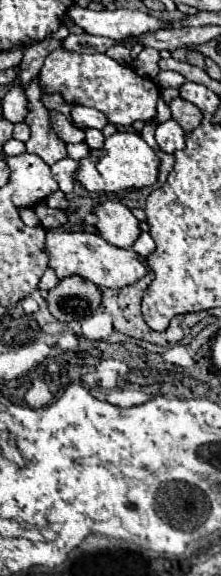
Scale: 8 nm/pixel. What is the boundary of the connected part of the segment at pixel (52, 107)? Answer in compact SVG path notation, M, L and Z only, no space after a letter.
M41 93L41 103L47 111L63 113L71 121L71 109L75 107L75 103L65 101L65 97L61 93Z

